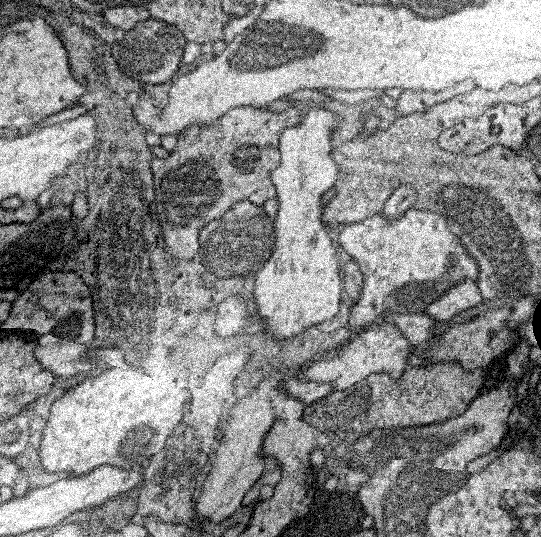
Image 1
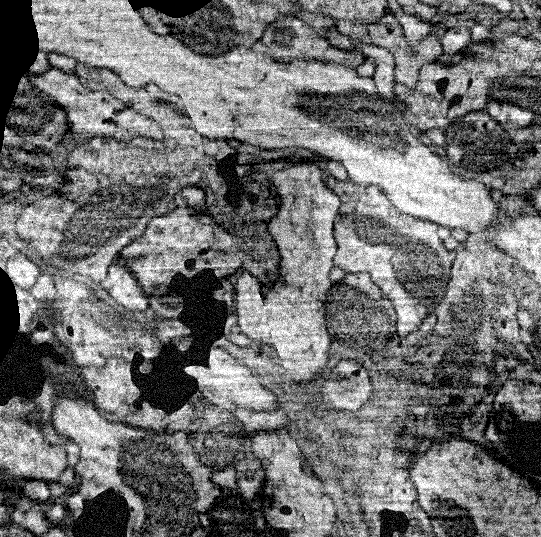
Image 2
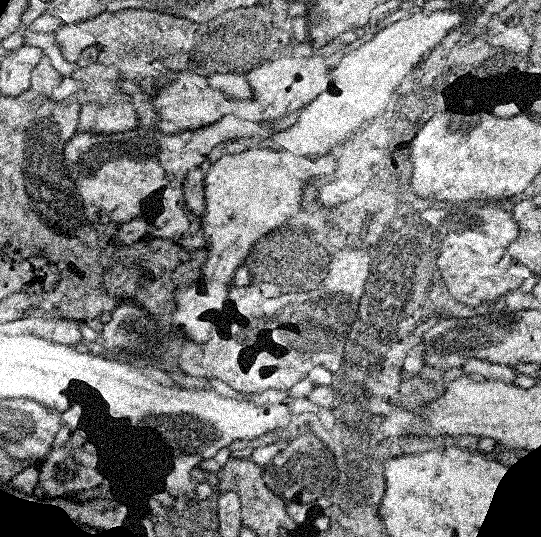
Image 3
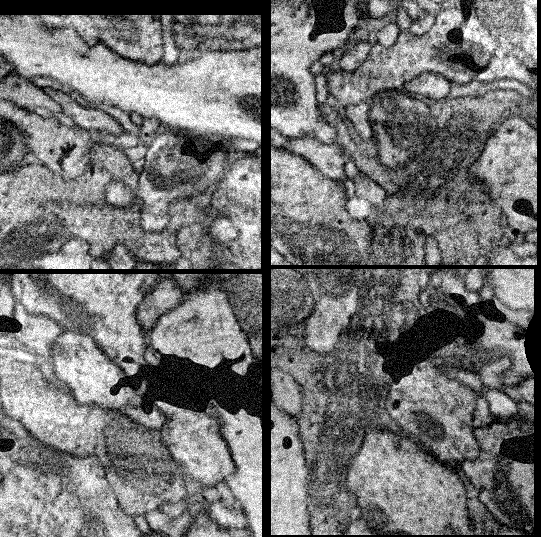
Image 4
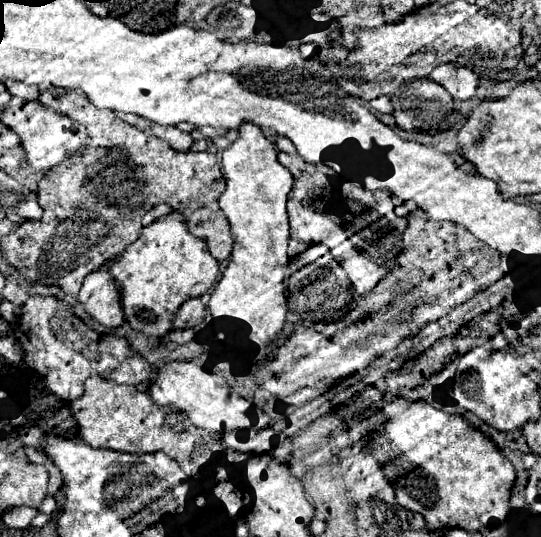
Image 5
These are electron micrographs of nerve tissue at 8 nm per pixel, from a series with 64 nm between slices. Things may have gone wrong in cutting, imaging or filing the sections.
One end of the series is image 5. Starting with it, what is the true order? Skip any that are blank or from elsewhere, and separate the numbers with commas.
5, 2, 1, 3, 4

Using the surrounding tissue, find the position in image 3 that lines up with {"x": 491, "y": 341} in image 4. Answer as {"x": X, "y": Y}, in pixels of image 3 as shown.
{"x": 501, "y": 339}

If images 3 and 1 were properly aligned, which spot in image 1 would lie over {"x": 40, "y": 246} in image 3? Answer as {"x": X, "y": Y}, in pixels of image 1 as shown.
{"x": 472, "y": 168}

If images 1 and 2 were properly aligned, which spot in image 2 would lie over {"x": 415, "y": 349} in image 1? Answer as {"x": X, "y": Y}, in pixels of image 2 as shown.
{"x": 150, "y": 352}

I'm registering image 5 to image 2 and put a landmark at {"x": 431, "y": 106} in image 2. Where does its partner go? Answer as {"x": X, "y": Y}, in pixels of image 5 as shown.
{"x": 378, "y": 77}

